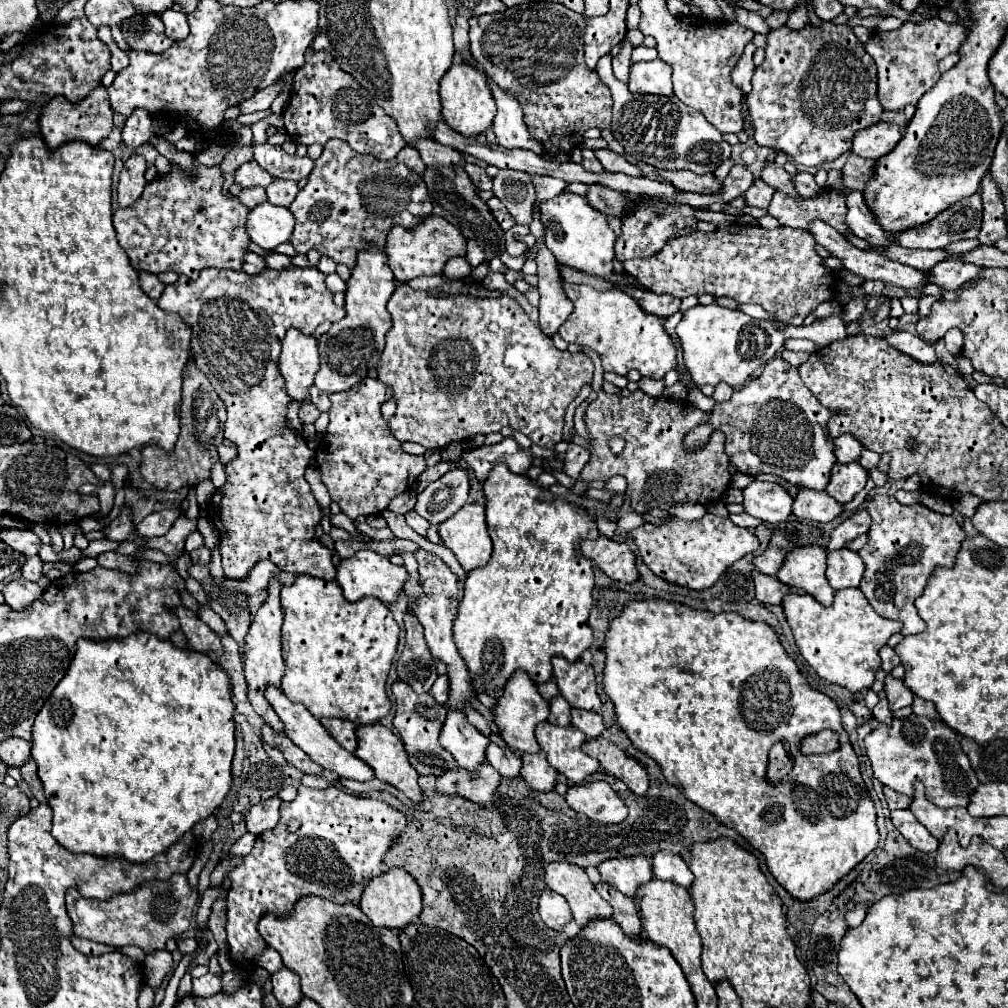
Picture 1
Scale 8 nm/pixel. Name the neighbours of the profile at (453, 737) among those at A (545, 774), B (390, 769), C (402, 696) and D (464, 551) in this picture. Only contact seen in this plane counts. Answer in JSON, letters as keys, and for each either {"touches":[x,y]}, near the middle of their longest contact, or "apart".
{"A":"apart","B":"apart","C":{"touches":[441,744]},"D":"apart"}

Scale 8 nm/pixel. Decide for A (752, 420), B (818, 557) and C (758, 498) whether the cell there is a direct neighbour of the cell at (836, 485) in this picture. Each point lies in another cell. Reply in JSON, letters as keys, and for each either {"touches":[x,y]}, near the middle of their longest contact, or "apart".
{"A":{"touches":[829,476]},"B":"apart","C":"apart"}

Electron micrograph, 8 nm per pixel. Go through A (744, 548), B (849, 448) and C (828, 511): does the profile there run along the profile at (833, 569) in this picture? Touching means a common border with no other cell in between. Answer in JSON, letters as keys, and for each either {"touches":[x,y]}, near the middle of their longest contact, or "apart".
{"A":"apart","B":"apart","C":"apart"}

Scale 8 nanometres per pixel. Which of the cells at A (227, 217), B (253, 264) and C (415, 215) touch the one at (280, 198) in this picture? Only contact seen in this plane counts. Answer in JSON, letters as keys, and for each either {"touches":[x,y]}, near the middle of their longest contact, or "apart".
{"A":"apart","B":"apart","C":{"touches":[294,199]}}

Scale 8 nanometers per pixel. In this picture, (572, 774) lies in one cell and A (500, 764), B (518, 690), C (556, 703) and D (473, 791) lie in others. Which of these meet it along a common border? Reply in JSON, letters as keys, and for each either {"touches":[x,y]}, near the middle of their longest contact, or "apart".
{"A":"apart","B":{"touches":[535,736]},"C":{"touches":[557,725]},"D":"apart"}

